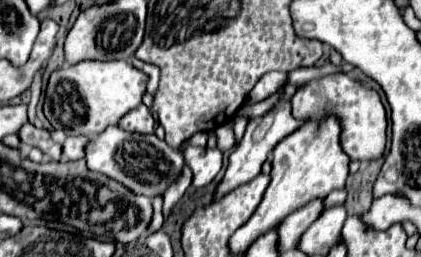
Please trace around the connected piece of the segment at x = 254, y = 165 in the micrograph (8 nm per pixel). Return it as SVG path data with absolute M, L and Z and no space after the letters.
M294 85L286 87L286 89L284 89L284 97L280 99L280 103L278 103L272 111L268 111L268 115L250 119L244 137L240 139L238 147L236 147L236 149L232 151L232 155L230 155L230 165L228 165L228 169L226 169L226 173L224 173L224 179L222 179L222 181L216 185L216 189L214 189L214 199L222 199L222 195L230 193L230 191L236 189L238 185L252 181L252 179L260 173L260 169L262 169L262 165L264 165L264 161L266 161L266 157L268 157L268 151L272 151L286 135L290 135L292 131L296 131L296 129L300 127L300 121L296 121L296 119L292 117L292 113L290 113L290 97L294 95L294 91L296 91Z

